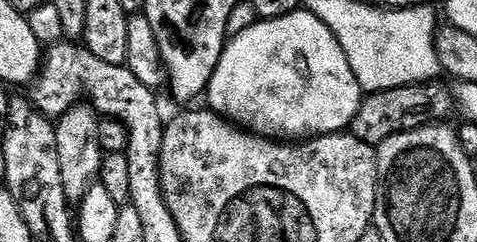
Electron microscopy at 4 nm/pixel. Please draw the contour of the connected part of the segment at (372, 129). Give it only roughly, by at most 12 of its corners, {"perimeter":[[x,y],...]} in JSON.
{"perimeter":[[438,83],[370,93],[351,126],[374,147],[455,113]]}

